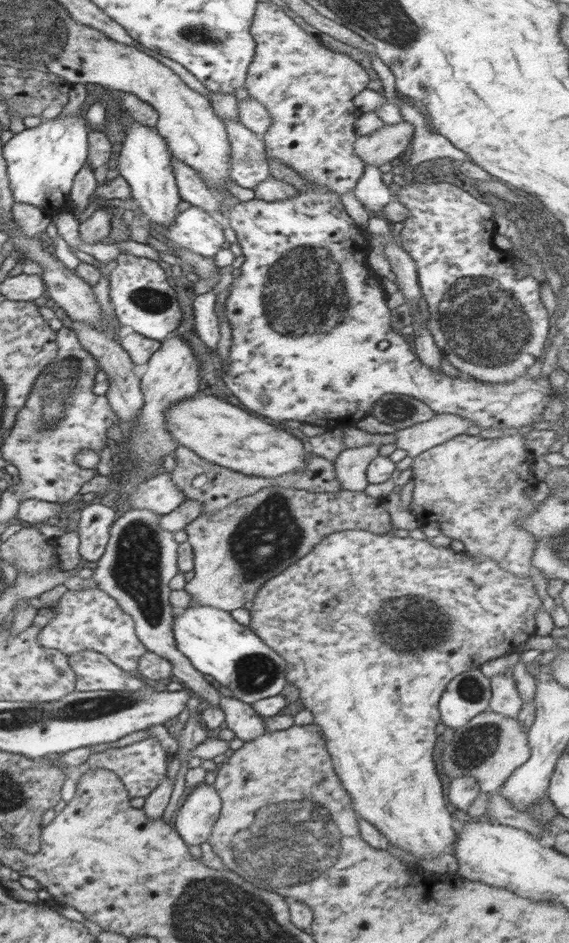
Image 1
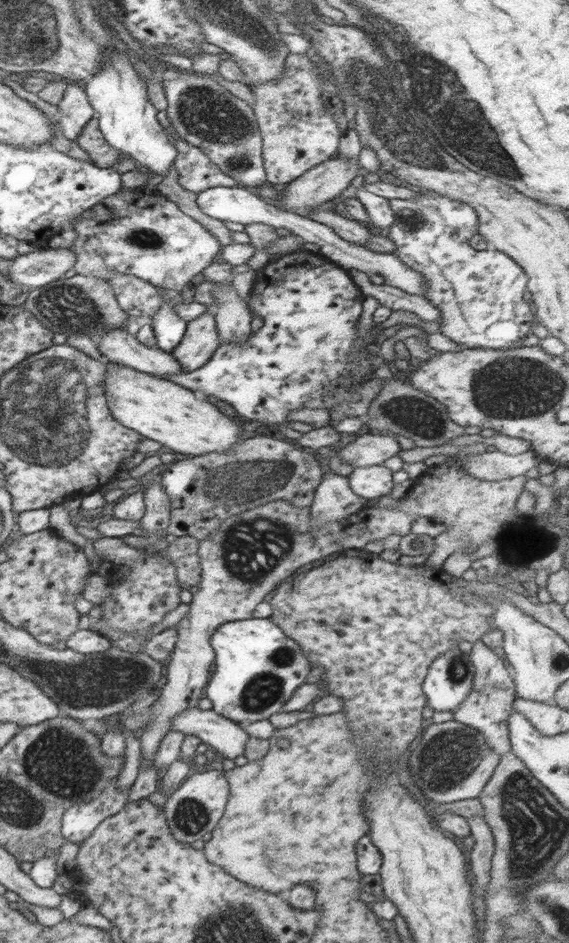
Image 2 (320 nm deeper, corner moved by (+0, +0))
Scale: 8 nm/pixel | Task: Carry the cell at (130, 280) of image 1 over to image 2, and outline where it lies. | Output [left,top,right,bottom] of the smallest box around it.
[150,288,187,352]

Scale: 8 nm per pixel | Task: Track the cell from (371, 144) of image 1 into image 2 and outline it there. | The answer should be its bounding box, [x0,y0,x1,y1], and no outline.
[276,158,360,214]

